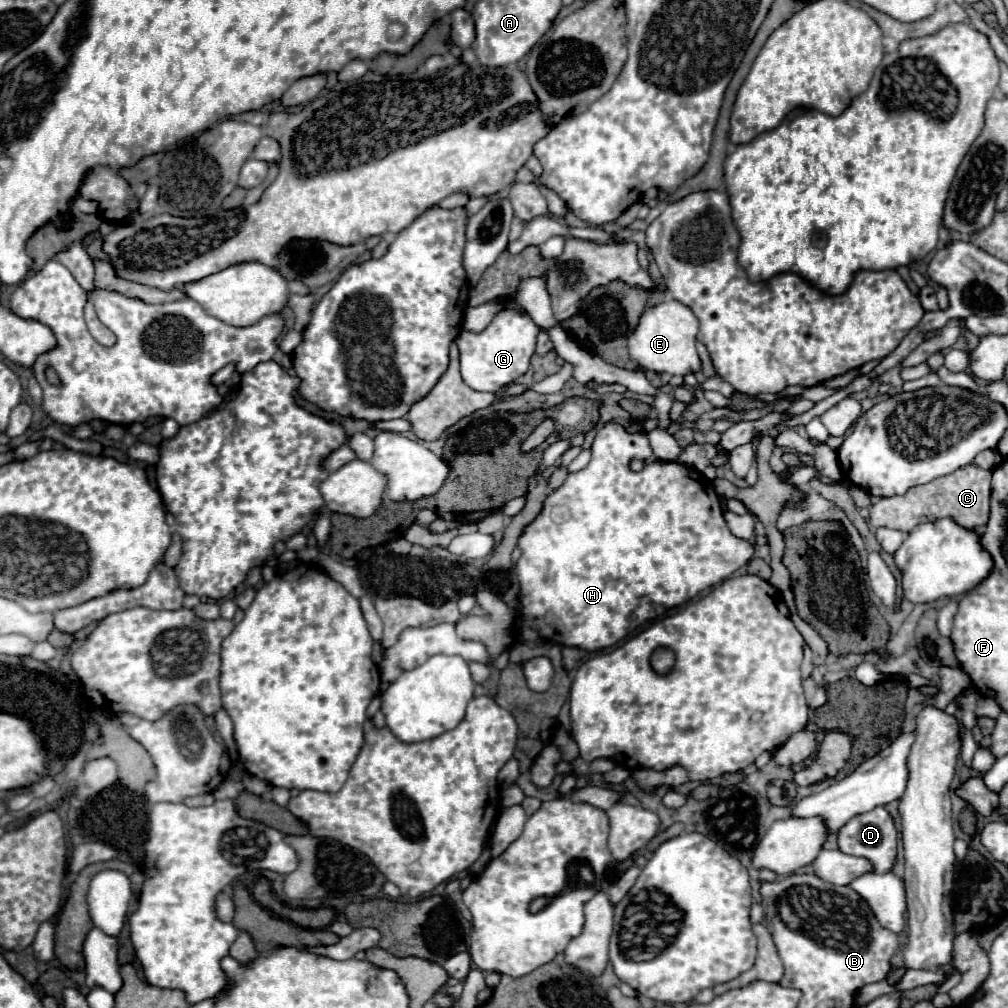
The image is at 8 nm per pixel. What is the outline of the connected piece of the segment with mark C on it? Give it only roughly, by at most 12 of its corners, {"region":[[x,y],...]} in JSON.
{"region":[[957,468],[903,496],[879,498],[869,522],[907,534],[953,516],[983,532],[991,470]]}

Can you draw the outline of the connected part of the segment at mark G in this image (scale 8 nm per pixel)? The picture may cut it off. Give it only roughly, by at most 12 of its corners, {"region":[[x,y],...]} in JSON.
{"region":[[501,310],[455,340],[461,376],[499,392],[529,370],[541,328]]}

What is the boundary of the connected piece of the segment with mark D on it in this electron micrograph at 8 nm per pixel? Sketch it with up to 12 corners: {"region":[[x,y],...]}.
{"region":[[885,806],[839,830],[839,850],[877,874],[897,860],[897,828]]}

